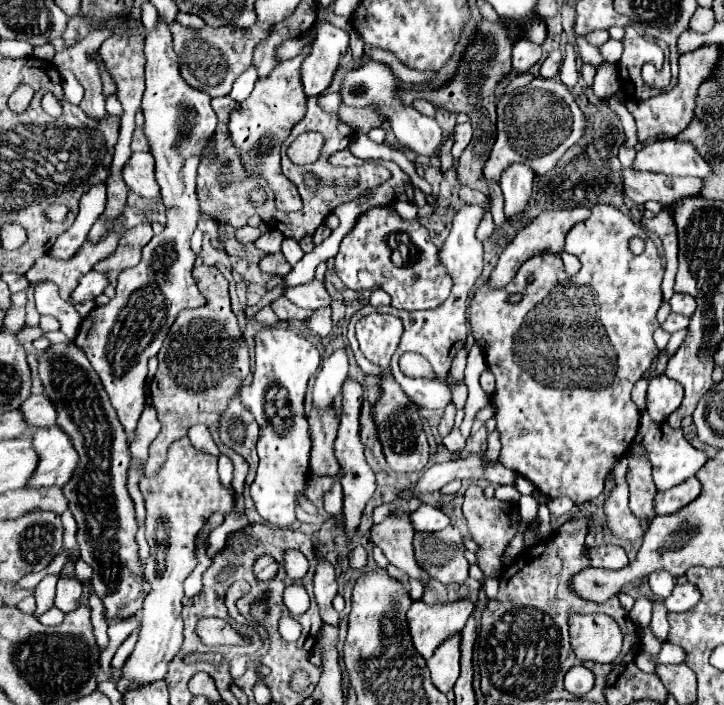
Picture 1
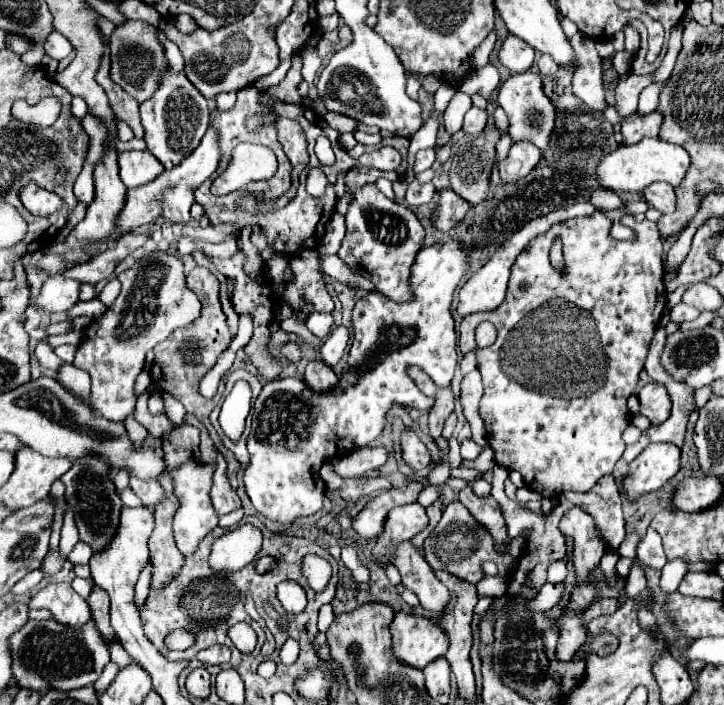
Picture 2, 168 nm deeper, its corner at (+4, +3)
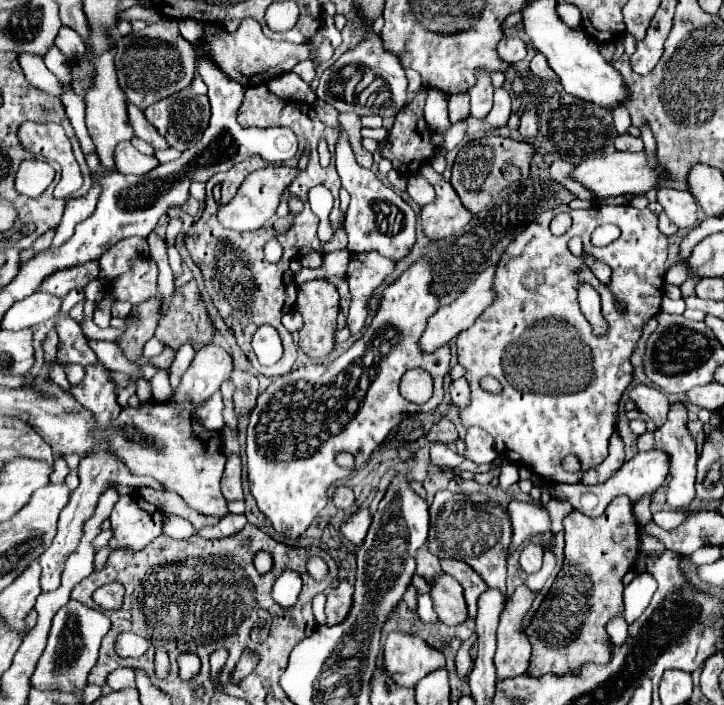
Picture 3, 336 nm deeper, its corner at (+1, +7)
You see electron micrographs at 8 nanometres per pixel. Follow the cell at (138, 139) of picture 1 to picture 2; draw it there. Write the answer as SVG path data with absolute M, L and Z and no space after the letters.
M104 37L104 45L106 45L106 55L102 59L102 65L96 73L96 81L100 81L100 85L104 87L108 99L110 99L110 107L114 109L114 115L122 121L128 123L128 127L134 131L134 135L138 139L144 137L144 127L140 125L140 115L138 115L138 103L128 97L128 93L124 93L112 79L110 79L110 55L108 55L108 39Z

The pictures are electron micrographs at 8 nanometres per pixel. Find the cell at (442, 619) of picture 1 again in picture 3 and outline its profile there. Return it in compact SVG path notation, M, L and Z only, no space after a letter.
M399 629L385 637L383 659L385 671L403 687L415 687L429 671L445 667L445 655L439 649Z

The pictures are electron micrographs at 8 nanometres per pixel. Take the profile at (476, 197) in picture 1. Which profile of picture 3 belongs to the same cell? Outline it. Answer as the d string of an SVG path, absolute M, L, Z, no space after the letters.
M423 165L419 171L437 191L435 201L421 207L423 233L429 239L443 239L459 233L465 225L469 225L473 215L463 207L451 183L445 181L439 173L435 173L431 165Z

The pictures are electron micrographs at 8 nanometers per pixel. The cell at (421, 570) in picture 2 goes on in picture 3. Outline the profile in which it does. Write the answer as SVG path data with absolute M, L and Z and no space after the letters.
M435 577L429 581L429 587L433 609L439 615L439 621L445 625L459 625L467 621L467 605L459 581L453 577Z

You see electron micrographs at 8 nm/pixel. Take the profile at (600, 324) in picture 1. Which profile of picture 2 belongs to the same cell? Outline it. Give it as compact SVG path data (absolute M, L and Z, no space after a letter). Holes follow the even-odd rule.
M598 209L590 217L576 217L552 225L546 231L548 235L542 235L542 241L548 241L542 243L542 249L540 237L536 237L516 257L504 303L492 313L474 313L460 323L458 349L462 353L476 353L478 371L484 381L484 395L478 411L486 427L486 439L494 449L494 459L498 465L522 473L526 487L548 499L558 497L562 491L590 491L600 477L612 473L616 461L622 457L626 449L622 433L630 423L626 399L638 383L648 345L666 309L662 239L656 223L648 219L638 223L634 217L622 217L622 223L636 233L638 241L612 239L612 221ZM556 237L562 237L564 243L566 277L556 273L554 267L544 269L544 255L548 257ZM594 273L598 273L596 283L592 277ZM568 281L578 297L568 297ZM524 283L528 287L524 287ZM546 319L552 321L550 329L544 329L548 323ZM482 321L496 325L498 339L494 345L478 349L474 329Z

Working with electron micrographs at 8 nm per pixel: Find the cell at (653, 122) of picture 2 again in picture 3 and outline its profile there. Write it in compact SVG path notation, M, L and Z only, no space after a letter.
M619 135L615 139L615 149L617 151L639 151L643 147L639 147L639 137L631 137L631 135Z

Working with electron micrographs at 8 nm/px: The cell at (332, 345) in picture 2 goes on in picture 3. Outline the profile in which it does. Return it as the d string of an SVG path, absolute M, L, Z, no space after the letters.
M353 253L347 281L351 289L351 309L347 317L347 327L351 333L357 333L363 329L367 319L367 299L373 295L373 291L385 281L385 277L393 271L395 263L387 261L379 253Z

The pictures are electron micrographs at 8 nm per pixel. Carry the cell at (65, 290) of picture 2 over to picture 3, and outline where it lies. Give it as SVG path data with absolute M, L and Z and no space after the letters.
M45 291L33 293L31 297L21 299L7 311L7 317L3 317L1 327L11 329L11 331L33 327L37 323L53 319L59 313L61 303L63 299L55 297L53 293L45 293Z

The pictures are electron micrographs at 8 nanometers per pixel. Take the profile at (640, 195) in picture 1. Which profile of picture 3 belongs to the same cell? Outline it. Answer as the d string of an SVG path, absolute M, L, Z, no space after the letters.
M657 189L657 201L663 205L667 217L681 229L695 227L699 223L699 207L689 191Z

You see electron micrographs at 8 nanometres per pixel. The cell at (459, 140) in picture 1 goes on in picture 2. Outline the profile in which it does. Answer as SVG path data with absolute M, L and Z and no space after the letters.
M470 107L470 111L466 113L466 117L464 117L464 131L468 133L468 135L476 135L476 133L480 133L484 127L486 127L486 119L488 119L488 115L486 115L486 109L478 109L478 107Z

